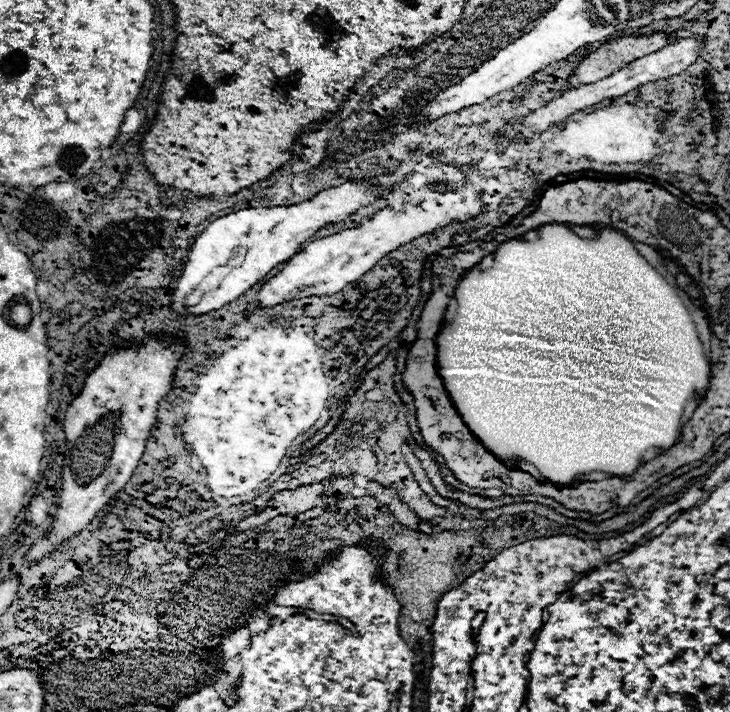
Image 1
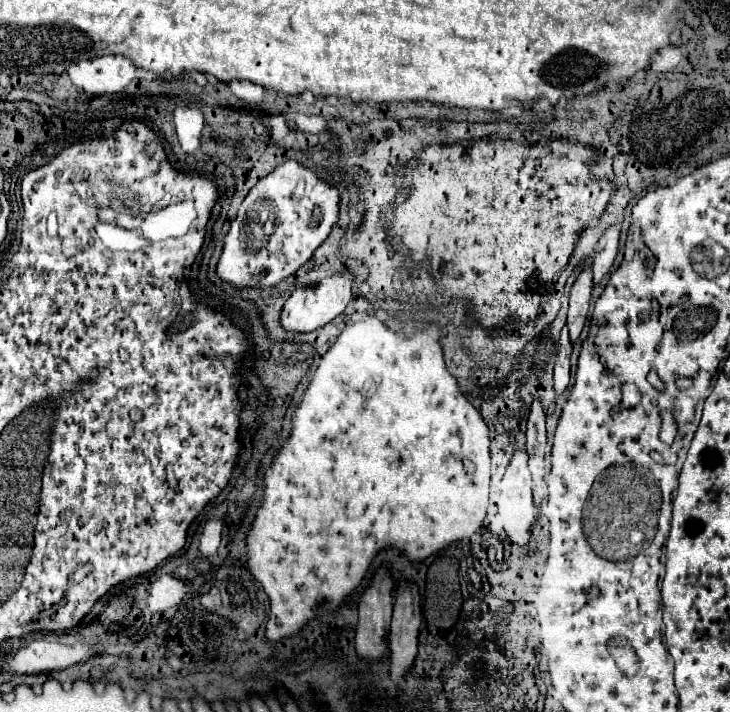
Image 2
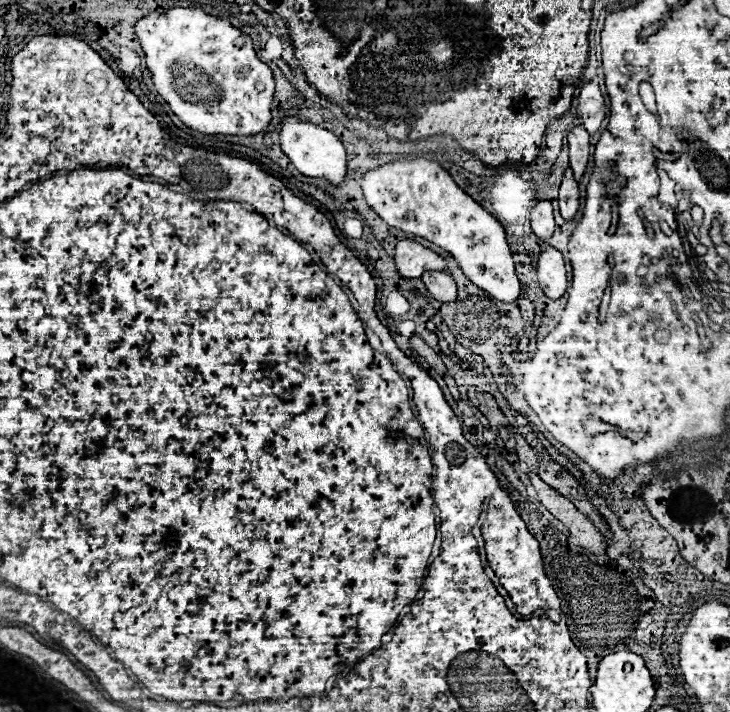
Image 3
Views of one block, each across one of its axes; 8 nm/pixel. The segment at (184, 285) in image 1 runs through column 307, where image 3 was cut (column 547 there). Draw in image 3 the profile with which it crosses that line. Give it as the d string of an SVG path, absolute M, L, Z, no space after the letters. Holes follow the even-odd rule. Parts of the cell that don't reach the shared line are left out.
M542 200L536 204L532 210L532 230L540 240L548 240L554 234L554 214L552 214L552 204L548 200Z

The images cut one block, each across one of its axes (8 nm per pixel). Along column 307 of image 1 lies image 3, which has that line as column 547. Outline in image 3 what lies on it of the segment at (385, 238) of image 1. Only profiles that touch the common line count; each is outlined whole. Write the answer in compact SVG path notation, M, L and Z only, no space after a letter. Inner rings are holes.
M544 246L538 258L538 280L544 294L552 300L558 300L568 288L568 276L562 254L552 246Z

